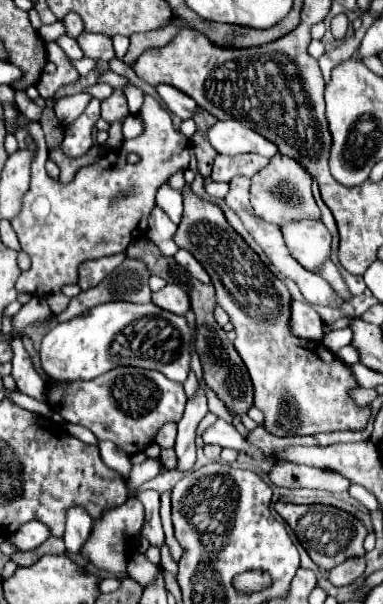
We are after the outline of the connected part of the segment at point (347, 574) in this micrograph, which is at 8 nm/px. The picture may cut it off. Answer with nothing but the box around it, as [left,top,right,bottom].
[329,557,365,587]

